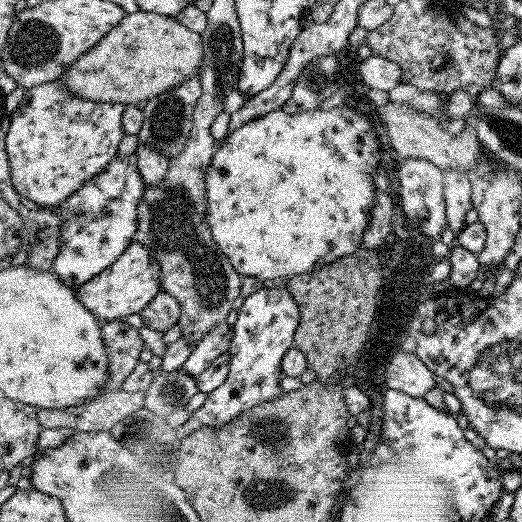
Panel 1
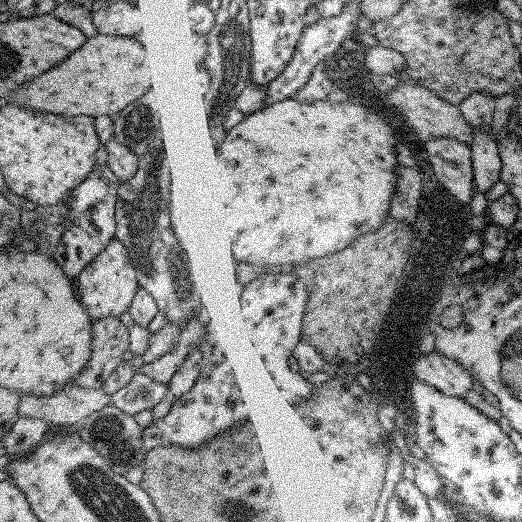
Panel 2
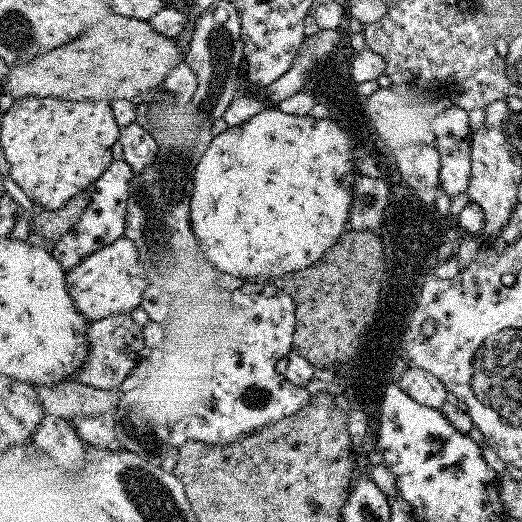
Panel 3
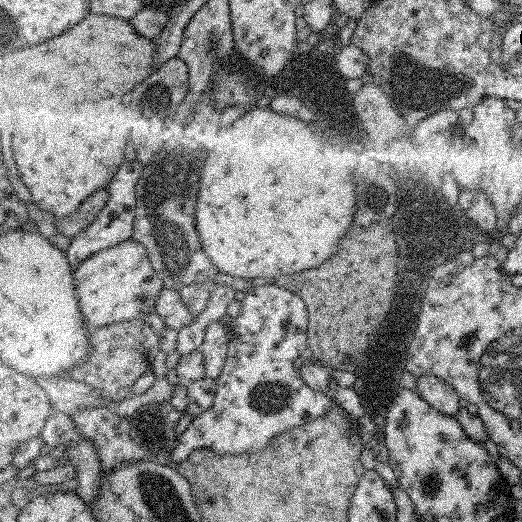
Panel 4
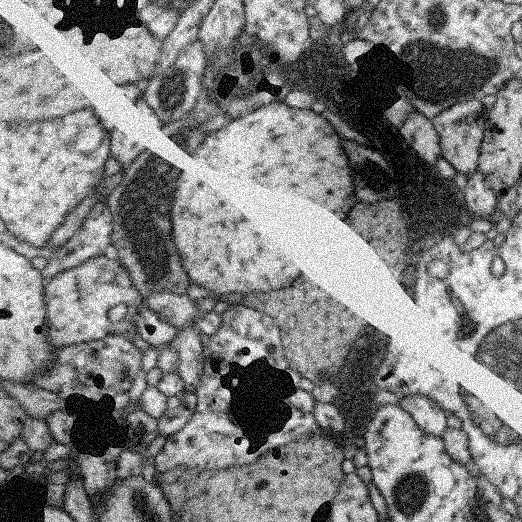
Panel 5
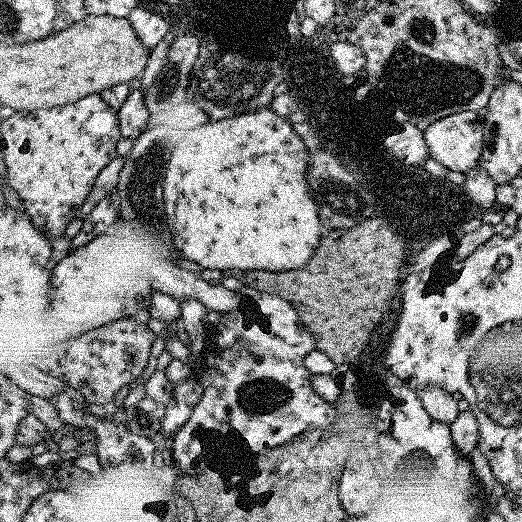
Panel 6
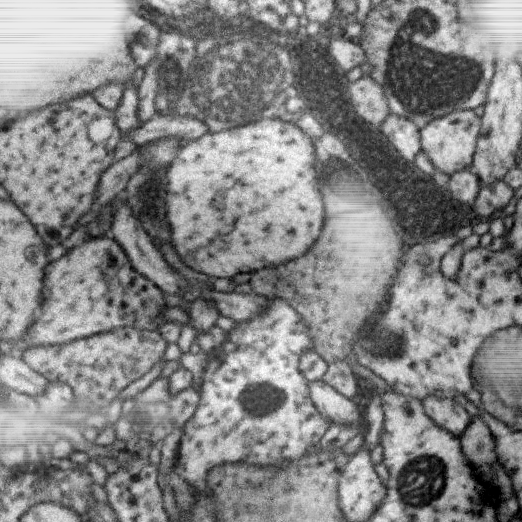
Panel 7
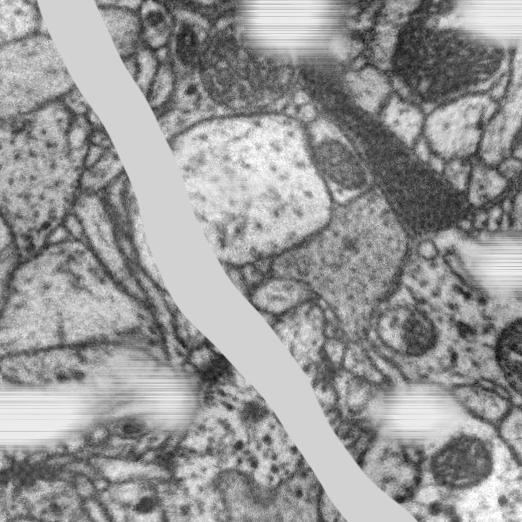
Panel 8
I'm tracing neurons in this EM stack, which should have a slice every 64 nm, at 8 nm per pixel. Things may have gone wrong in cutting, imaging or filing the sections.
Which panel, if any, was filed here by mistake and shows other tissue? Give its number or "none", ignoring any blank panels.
none

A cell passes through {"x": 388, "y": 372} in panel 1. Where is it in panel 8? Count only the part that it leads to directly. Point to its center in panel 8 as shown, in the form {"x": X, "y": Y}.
{"x": 488, "y": 405}

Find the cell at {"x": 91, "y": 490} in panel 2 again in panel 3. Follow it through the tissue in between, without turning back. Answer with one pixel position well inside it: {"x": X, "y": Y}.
{"x": 146, "y": 508}

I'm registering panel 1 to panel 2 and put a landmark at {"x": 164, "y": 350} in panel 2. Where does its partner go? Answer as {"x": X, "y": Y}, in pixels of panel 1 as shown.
{"x": 190, "y": 352}

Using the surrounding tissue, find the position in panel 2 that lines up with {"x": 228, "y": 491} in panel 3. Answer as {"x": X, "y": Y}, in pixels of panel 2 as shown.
{"x": 201, "y": 505}

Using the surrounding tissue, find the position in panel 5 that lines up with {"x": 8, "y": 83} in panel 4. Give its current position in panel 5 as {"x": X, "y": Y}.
{"x": 8, "y": 94}

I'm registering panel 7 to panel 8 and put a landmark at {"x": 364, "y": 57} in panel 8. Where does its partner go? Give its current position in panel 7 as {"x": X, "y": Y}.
{"x": 360, "y": 64}

